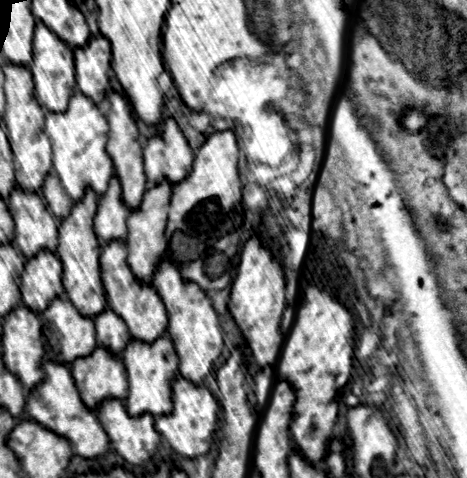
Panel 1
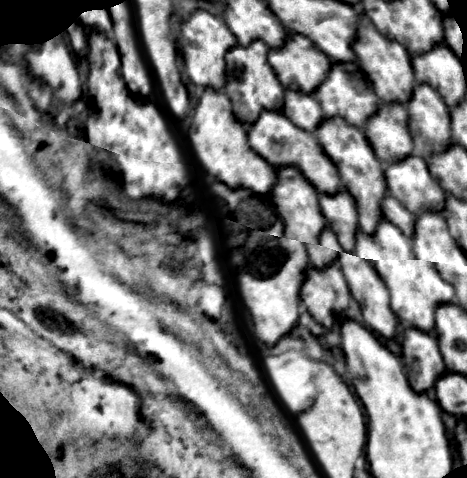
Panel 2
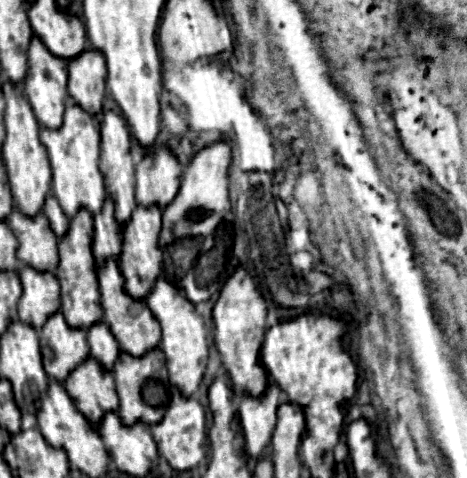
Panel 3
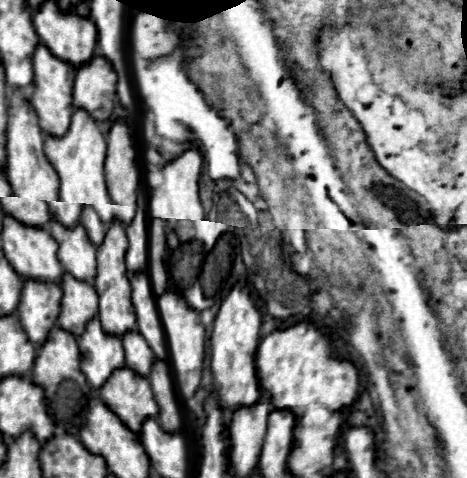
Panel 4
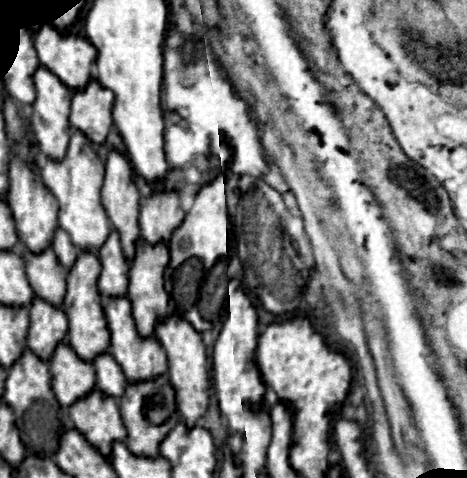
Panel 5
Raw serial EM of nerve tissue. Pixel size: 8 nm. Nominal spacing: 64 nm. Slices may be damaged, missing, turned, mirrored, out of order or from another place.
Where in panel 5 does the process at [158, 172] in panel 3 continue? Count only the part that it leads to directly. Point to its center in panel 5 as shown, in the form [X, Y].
[161, 213]

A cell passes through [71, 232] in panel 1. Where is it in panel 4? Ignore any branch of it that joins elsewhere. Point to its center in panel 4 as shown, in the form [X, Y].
[116, 313]

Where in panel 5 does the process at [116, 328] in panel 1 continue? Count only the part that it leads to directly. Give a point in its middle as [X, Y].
[111, 382]

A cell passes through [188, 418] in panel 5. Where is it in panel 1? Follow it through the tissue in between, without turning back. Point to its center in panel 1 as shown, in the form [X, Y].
[193, 326]

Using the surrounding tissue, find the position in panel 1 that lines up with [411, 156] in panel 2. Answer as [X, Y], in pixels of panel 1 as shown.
[31, 261]

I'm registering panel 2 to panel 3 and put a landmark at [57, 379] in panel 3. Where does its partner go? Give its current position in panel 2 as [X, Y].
[335, 54]

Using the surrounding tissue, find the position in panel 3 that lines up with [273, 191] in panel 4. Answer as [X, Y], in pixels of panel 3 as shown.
[306, 190]

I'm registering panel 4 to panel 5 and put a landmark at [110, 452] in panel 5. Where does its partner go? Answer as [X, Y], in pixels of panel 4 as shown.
[144, 437]

